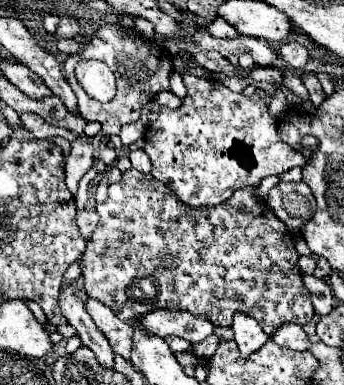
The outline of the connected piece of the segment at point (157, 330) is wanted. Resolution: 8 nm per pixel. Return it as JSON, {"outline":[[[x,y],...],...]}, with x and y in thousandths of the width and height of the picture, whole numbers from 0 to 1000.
{"outline":[[[448,805],[407,826],[413,842],[436,868],[453,873],[523,873],[547,888],[581,888],[622,868],[622,842],[593,821],[558,821],[552,810],[488,810],[488,805]]]}

